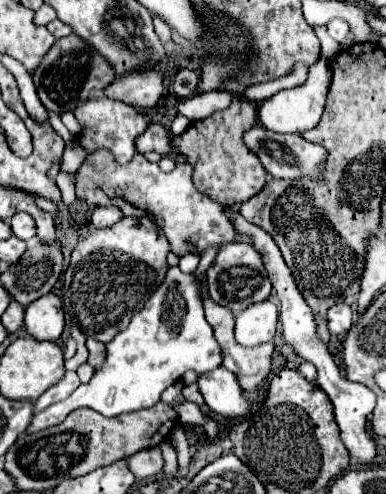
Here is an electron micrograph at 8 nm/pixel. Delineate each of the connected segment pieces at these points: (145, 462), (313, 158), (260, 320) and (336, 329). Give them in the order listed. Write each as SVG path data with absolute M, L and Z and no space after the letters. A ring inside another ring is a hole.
M159 446L155 448L143 448L139 452L135 452L133 456L125 458L125 462L129 464L129 470L133 472L135 478L151 478L157 476L163 468L163 456Z
M255 124L245 132L245 146L253 150L253 154L261 160L263 168L273 178L297 178L297 176L315 176L319 172L319 164L325 160L325 150L317 144L303 140L299 134L277 134L261 124Z
M271 300L251 304L235 318L235 338L243 346L271 342L277 328L279 310Z
M335 304L327 312L327 328L331 334L345 334L351 328L353 312L347 304Z

